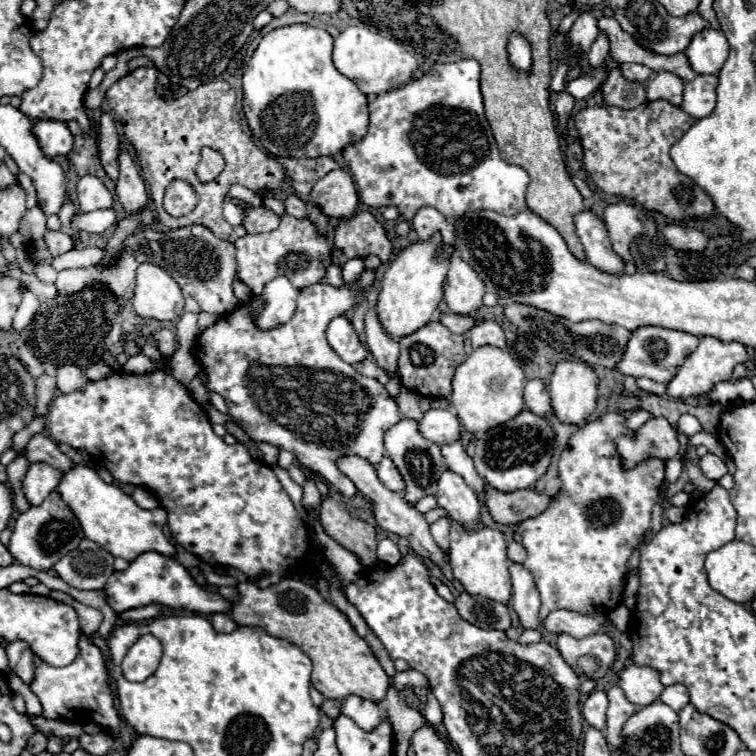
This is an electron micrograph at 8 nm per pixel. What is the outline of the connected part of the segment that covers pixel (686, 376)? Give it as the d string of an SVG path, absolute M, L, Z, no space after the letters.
M703 336L701 342L699 342L699 346L697 346L697 350L687 356L687 360L683 362L683 366L677 370L677 374L673 376L673 380L667 384L665 396L685 400L689 396L703 394L713 384L717 384L721 380L729 380L735 364L747 362L747 360L749 360L749 354L747 354L747 350L745 350L743 344L737 344L737 342L721 342L721 340L715 340L713 336Z

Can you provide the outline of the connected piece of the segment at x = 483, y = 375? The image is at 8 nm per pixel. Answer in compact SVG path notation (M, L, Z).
M495 346L475 348L455 370L451 406L469 434L487 432L493 426L509 422L523 410L523 386L527 378L521 366L507 350Z

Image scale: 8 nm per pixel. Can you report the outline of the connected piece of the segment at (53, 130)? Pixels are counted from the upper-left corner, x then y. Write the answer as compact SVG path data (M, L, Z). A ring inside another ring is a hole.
M39 120L33 124L33 136L41 152L49 158L65 156L73 148L73 134L65 122L59 120Z

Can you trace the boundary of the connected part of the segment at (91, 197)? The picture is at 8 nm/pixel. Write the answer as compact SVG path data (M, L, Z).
M83 176L77 184L77 206L79 212L105 210L113 206L113 196L105 188L105 184L95 176Z

